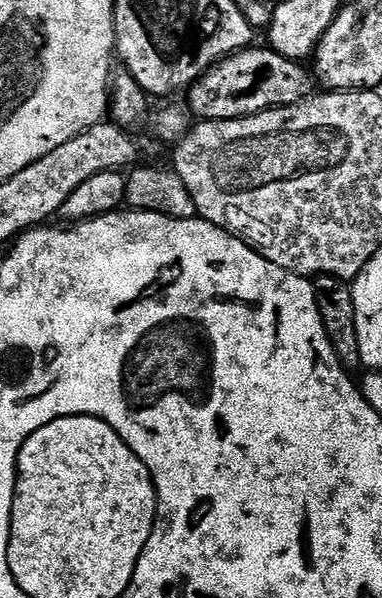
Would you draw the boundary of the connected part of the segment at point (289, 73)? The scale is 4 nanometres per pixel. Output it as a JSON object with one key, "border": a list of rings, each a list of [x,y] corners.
{"border":[[[269,48],[254,49],[229,54],[189,87],[188,109],[195,119],[223,122],[247,118],[265,110],[295,106],[315,93],[316,79],[301,61],[280,56]]]}

